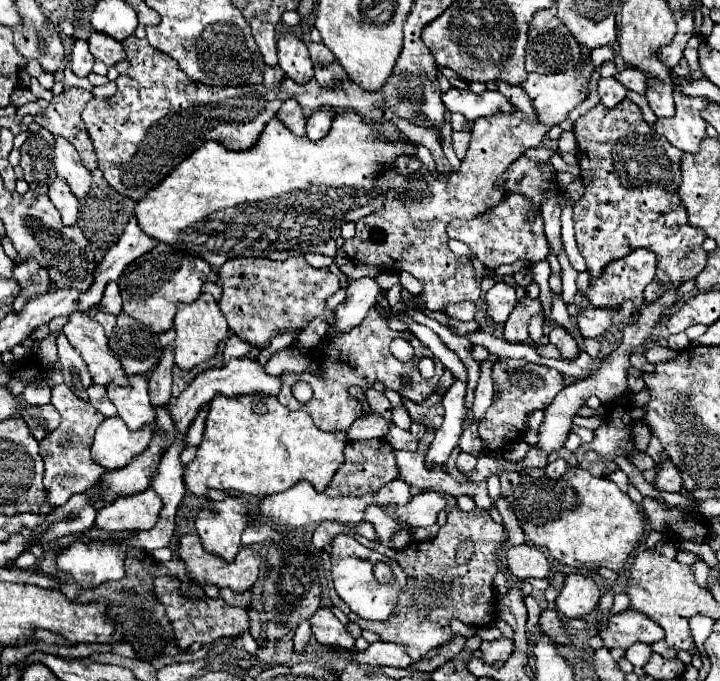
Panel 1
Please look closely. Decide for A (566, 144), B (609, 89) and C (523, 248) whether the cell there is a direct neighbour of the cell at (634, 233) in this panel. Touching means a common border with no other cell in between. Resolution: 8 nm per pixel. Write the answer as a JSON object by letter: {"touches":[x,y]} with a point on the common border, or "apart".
{"A":{"touches":[576,139]},"B":{"touches":[614,106]},"C":"apart"}

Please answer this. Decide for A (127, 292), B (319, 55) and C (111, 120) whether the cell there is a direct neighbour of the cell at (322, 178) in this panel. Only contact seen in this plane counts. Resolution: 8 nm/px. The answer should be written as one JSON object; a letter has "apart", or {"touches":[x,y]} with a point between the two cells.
{"A":{"touches":[201,258]},"B":"apart","C":{"touches":[201,145]}}

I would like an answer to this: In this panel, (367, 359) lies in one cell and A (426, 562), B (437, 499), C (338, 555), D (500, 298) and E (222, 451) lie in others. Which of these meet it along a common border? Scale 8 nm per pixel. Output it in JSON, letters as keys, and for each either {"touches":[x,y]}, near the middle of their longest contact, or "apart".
{"A":"apart","B":"apart","C":"apart","D":"apart","E":{"touches":[309,416]}}

